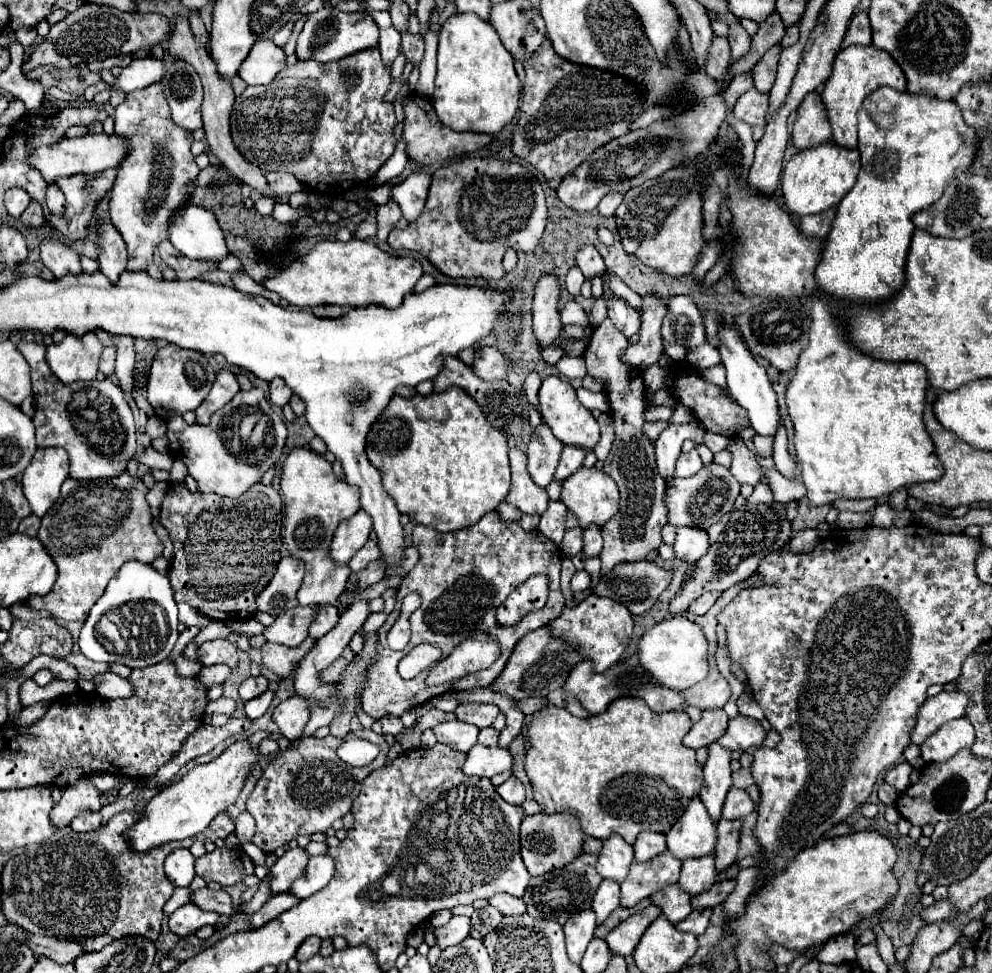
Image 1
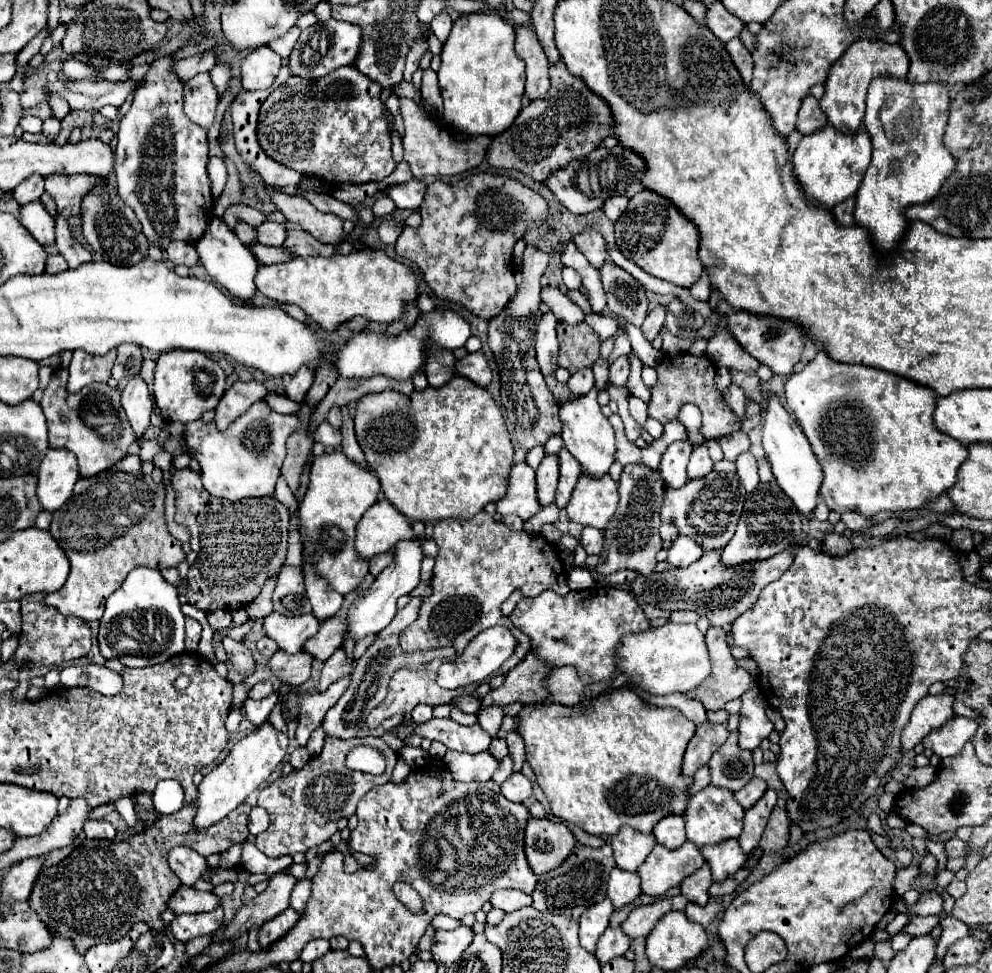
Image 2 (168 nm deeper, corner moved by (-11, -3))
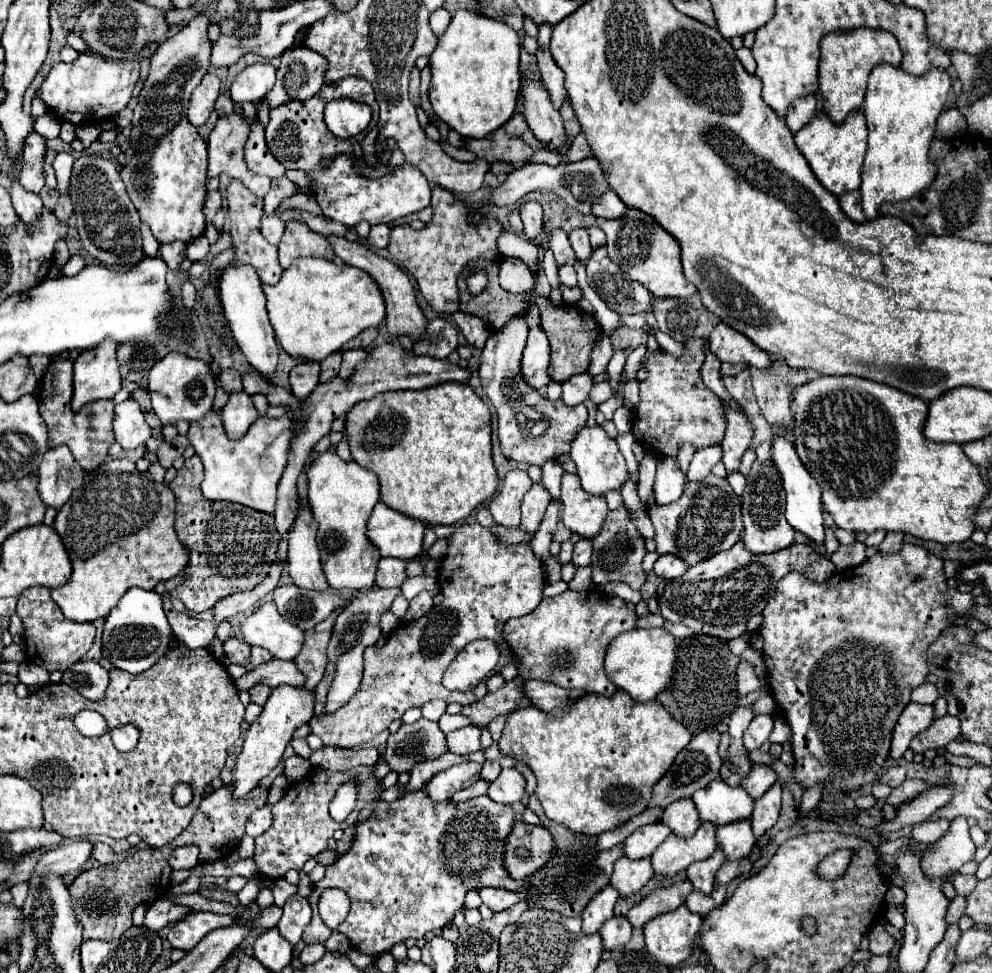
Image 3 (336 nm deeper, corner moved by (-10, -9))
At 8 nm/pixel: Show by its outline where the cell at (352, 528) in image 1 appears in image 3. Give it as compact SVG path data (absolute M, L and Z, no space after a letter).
M378 502L368 520L368 538L382 556L414 560L422 554L426 522L404 516Z

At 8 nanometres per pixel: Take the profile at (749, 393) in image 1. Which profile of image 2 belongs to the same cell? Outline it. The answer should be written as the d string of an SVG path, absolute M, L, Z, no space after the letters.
M769 392L765 400L767 400L767 406L765 406L765 420L763 420L763 448L767 452L767 460L773 468L777 484L793 500L797 510L805 516L811 516L813 508L817 504L817 492L823 482L823 472L819 468L819 462L817 462L805 434L793 422L789 412L783 408L781 400L773 392Z

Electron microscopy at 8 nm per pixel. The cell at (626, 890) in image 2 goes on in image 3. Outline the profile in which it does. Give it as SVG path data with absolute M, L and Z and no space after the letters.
M620 856L618 862L614 864L614 874L610 878L610 884L618 890L620 896L634 894L638 892L650 878L654 876L650 856L648 858L628 858Z

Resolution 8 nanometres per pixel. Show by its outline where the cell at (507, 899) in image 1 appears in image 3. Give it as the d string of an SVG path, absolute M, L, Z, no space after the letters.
M480 888L478 890L482 902L492 910L492 912L500 912L506 910L510 906L514 906L520 898L510 892L510 890L500 890L500 888Z

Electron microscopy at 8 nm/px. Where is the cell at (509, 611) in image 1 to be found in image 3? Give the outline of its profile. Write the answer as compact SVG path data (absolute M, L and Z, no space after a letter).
M596 590L572 592L544 598L536 610L504 624L506 642L520 658L518 674L554 682L562 688L578 688L600 696L612 696L616 686L604 672L604 654L608 644L622 632L632 630L636 622L634 604Z

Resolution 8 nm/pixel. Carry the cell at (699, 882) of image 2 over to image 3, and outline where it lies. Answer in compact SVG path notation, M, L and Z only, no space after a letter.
M716 848L716 852L710 858L694 862L694 864L688 866L688 870L686 870L688 880L692 882L692 886L696 890L710 894L710 890L714 888L716 870L722 866L722 862L724 862L724 852L722 852L722 848Z

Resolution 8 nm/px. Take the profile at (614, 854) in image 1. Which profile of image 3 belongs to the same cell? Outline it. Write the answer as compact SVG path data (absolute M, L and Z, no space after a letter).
M654 822L654 824L646 824L642 828L638 828L632 836L626 838L626 846L624 846L624 854L630 858L646 858L650 856L658 844L662 844L668 836L672 834L670 826L666 826L664 822Z

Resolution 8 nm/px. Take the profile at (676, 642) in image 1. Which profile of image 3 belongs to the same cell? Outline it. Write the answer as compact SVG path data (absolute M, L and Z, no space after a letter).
M636 628L630 632L622 632L610 642L606 650L606 674L636 702L650 702L662 692L662 686L670 682L670 674L674 674L674 654L676 638L670 636L664 628Z

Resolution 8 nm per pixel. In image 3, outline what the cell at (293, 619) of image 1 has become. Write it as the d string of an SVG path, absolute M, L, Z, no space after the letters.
M266 602L256 612L246 616L240 622L240 630L250 646L266 648L280 660L292 660L302 648L304 632L282 620L278 610L274 610L274 602Z

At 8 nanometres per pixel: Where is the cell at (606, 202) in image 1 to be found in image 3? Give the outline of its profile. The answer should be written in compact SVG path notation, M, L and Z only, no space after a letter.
M606 190L598 202L592 206L592 214L598 218L618 218L626 212L624 202L620 202L620 198L616 198L616 194L612 190Z

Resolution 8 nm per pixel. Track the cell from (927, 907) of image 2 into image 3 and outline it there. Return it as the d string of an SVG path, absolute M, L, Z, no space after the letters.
M954 818L944 838L940 838L932 850L920 852L922 870L930 876L944 876L948 872L960 870L962 864L974 858L976 846L968 834L966 818Z

